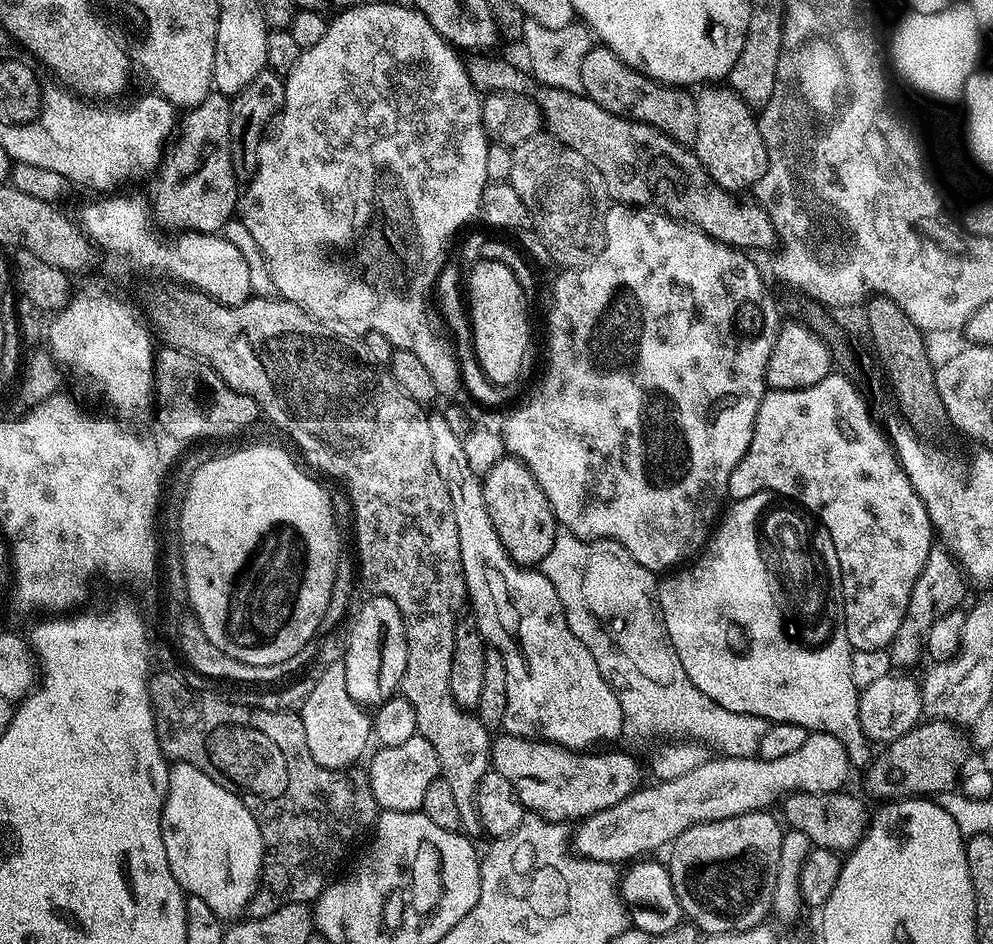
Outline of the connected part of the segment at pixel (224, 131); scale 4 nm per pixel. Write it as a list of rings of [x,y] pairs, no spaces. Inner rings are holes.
[[[215,90],[202,102],[198,102],[198,106],[189,108],[183,113],[178,131],[158,169],[160,181],[156,184],[156,212],[162,219],[169,220],[176,230],[216,234],[223,229],[224,223],[233,219],[238,208],[238,188],[236,192],[238,177],[230,154],[231,121],[232,100]]]

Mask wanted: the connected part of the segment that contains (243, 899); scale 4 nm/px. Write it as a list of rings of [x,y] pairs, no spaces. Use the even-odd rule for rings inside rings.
[[[173,763],[168,770],[168,797],[162,810],[162,842],[170,862],[172,877],[180,883],[188,896],[197,896],[225,922],[245,915],[250,898],[260,881],[260,867],[264,861],[264,843],[254,822],[254,814],[230,790],[218,786],[214,778],[206,778],[202,770],[189,764]]]

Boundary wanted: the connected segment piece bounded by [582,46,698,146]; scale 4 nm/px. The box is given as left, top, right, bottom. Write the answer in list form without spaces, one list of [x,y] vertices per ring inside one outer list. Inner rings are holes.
[[[593,46],[586,58],[582,58],[582,86],[583,95],[602,106],[602,110],[654,126],[679,144],[695,145],[698,138],[696,96],[683,87],[669,86],[650,79],[644,72],[639,72],[637,68],[632,68],[622,58],[618,58],[618,54],[614,54],[609,48]]]

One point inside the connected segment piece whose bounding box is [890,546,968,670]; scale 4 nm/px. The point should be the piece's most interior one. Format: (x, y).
(940, 588)

